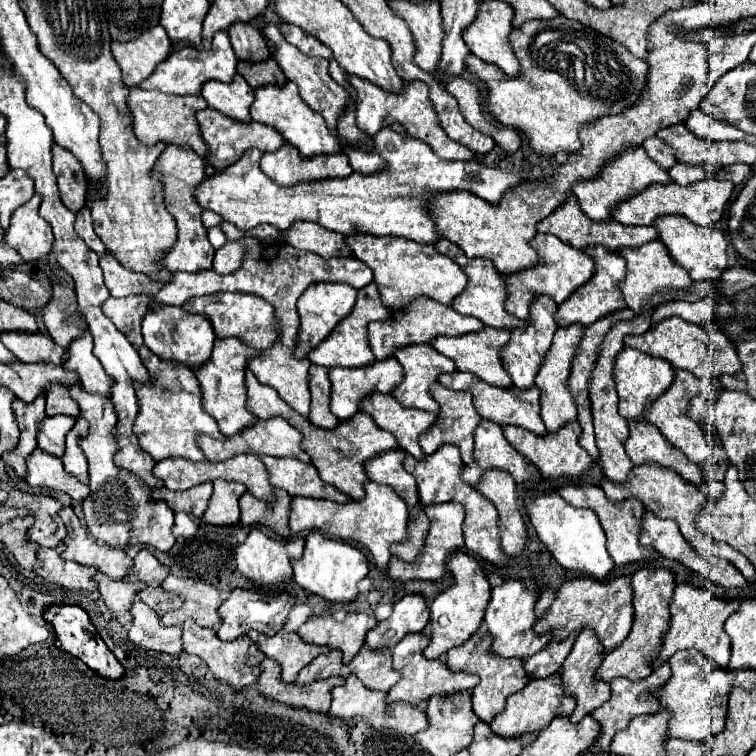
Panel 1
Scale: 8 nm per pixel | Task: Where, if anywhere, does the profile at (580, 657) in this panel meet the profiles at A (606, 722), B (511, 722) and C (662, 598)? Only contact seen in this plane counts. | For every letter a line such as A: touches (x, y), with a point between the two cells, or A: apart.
A: touches (606, 701)
B: touches (566, 695)
C: touches (595, 672)

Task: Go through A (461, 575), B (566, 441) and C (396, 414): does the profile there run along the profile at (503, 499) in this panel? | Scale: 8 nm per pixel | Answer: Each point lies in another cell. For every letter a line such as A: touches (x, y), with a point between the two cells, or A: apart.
A: apart
B: apart
C: apart

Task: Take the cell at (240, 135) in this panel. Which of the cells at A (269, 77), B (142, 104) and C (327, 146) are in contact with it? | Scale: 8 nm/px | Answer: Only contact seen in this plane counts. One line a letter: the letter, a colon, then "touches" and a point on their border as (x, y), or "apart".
A: apart
B: touches (199, 130)
C: touches (271, 127)

